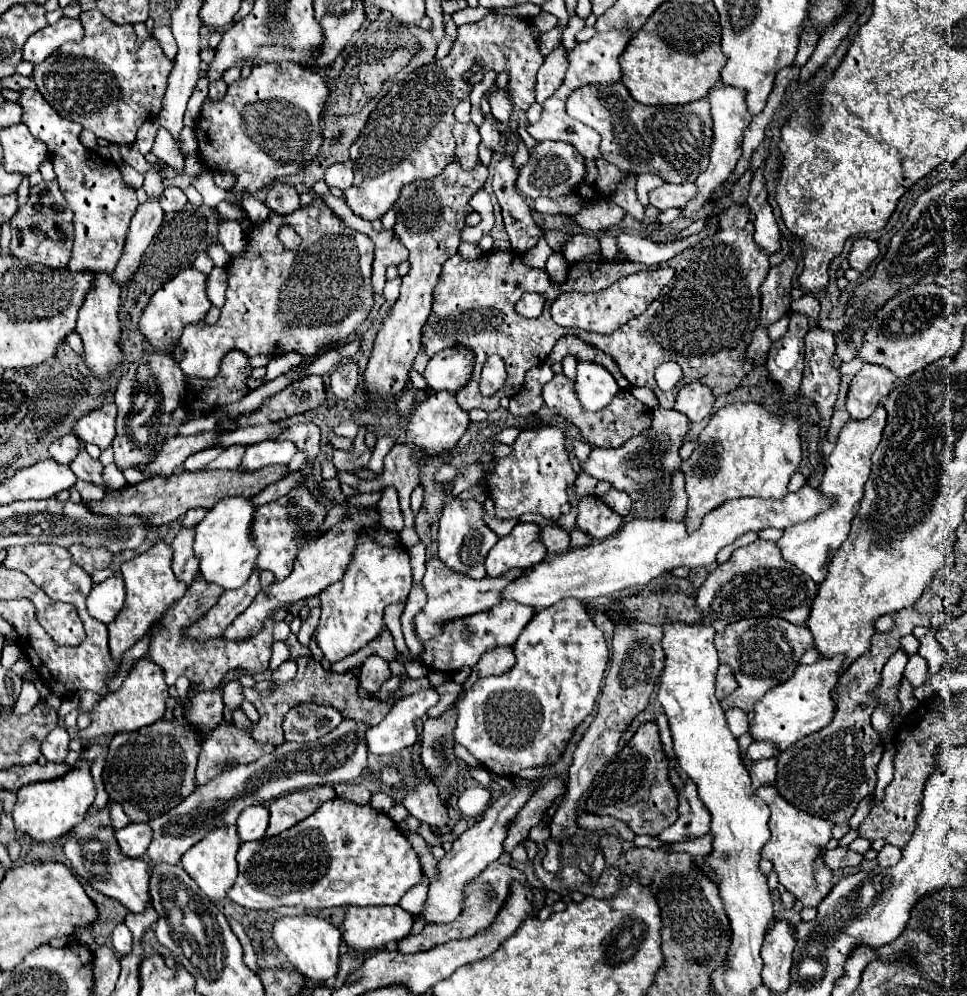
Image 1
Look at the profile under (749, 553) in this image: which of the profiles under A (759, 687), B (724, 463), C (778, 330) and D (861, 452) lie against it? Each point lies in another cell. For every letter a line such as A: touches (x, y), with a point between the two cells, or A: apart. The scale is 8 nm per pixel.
A: touches (761, 616)
B: apart
C: apart
D: touches (795, 565)

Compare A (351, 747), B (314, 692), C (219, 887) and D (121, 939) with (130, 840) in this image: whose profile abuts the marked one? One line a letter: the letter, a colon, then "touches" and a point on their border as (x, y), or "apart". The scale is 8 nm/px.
A: touches (150, 838)
B: apart
C: apart
D: apart

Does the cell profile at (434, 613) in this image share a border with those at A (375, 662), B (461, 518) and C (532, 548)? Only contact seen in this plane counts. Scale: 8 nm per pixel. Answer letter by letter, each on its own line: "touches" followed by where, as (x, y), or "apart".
A: apart
B: touches (459, 571)
C: touches (505, 572)

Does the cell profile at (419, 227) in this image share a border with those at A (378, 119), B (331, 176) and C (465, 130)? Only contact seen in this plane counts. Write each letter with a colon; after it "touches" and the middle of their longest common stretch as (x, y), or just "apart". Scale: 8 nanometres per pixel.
A: touches (421, 180)
B: apart
C: touches (464, 169)

